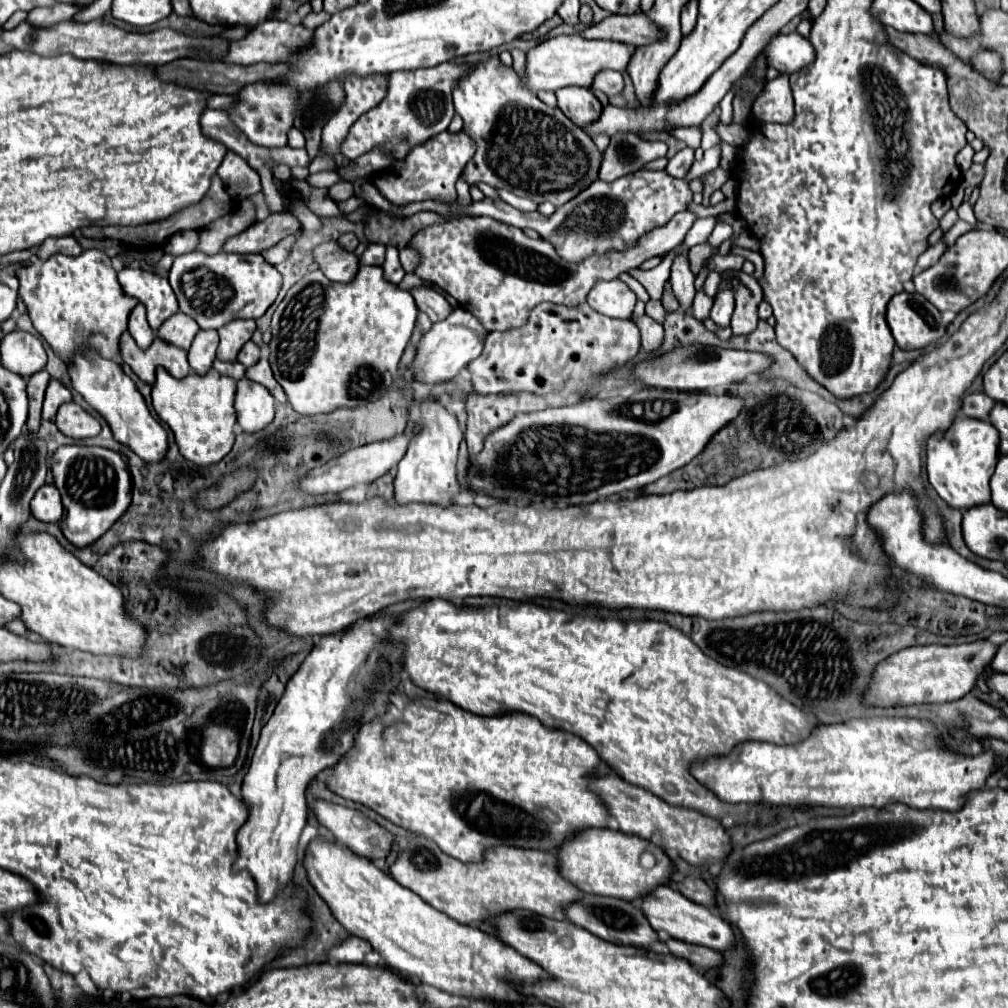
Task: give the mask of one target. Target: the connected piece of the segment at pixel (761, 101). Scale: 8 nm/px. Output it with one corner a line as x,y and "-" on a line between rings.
779,76
771,82
765,84
763,94
757,98
757,102
753,104
751,116
755,118
755,122
781,122
785,120
793,120
793,96
791,96
791,88
789,88
789,76

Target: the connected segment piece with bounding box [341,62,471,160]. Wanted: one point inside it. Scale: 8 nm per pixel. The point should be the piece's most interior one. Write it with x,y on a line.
418,105

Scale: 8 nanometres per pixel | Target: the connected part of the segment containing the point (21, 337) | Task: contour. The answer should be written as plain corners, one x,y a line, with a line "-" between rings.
15,330
1,340
1,364
23,378
29,378
45,368
47,354
37,336

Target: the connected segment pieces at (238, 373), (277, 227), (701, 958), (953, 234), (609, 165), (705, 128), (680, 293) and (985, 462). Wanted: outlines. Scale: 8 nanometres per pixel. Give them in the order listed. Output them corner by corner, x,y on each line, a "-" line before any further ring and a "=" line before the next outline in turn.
215,360
213,368
223,374
223,376
231,376
235,380
241,380
245,376
245,366
239,362
223,362
223,360
=
291,212
271,214
263,222
257,222
253,226
249,226
245,232
229,238
223,246
223,250
239,252
239,254
249,254
249,252
261,254
263,250
275,246
287,234
295,234
297,230
301,230
301,224
=
665,938
665,944
667,944
671,954
689,960
693,966
697,966
703,972
721,968
725,964
723,956
715,950
709,950
709,948
703,948
703,946
693,946
693,944
687,944
687,942
681,942
681,940
673,940
673,938
=
957,220
945,234
943,234
943,242
945,242
945,246
953,246
953,242
959,238
959,236
963,236
965,232
969,232
973,226
969,226
967,222
963,222
963,220
=
615,134
603,154
605,158
599,170
599,180
613,182
621,176
639,172
651,160
665,156
667,144
643,140
639,134
=
716,108
701,124
702,139
701,148
705,151
721,142
715,127
719,123
718,109
=
683,250
675,262
673,262
673,268
671,268
671,286
673,286
673,292
679,300
679,306
681,306
681,312
687,312
693,304
693,298
695,298
695,288
693,288
693,272
689,270
689,262
687,262
687,250
=
957,416
951,430
929,438
927,442
927,474
935,492
957,510
969,510
991,500
989,480
999,460
999,434
985,420

